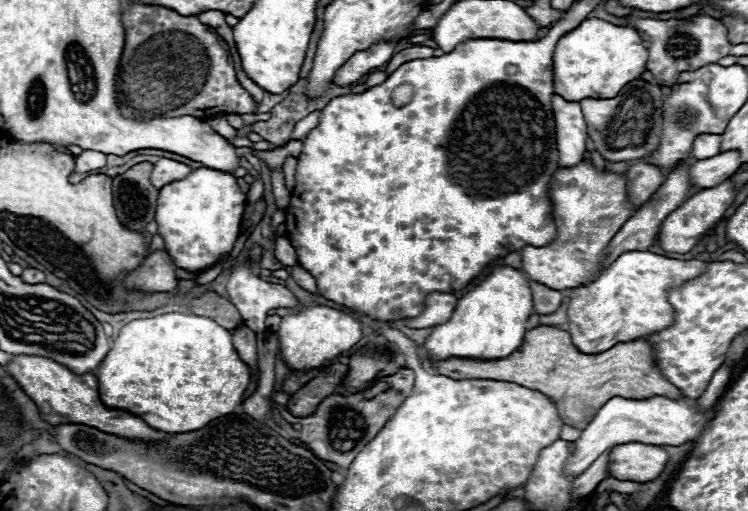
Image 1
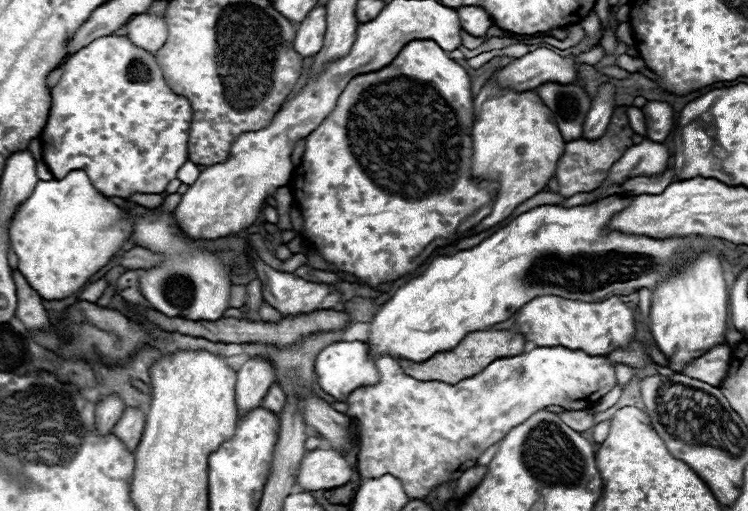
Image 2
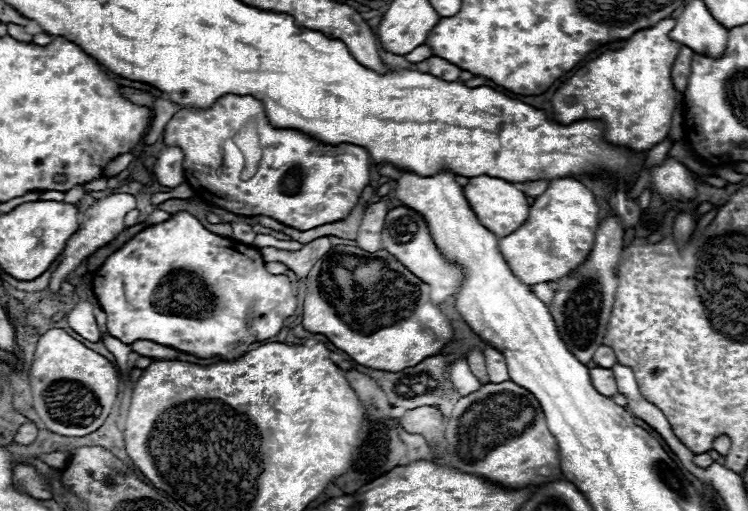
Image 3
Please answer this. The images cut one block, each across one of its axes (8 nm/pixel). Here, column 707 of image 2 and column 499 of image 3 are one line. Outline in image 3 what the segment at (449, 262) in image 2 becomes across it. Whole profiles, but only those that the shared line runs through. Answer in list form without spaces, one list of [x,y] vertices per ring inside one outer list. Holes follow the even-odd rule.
[[[556,178],[548,184],[546,192],[530,204],[528,220],[512,234],[502,236],[498,246],[520,282],[528,286],[556,282],[588,258],[598,222],[600,218],[594,194],[574,178]]]

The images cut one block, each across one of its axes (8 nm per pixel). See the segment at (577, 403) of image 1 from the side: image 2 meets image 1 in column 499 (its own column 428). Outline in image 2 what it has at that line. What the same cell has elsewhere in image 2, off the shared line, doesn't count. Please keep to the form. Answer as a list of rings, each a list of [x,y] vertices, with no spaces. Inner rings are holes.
[[[478,330],[470,332],[456,348],[448,352],[438,352],[426,362],[410,362],[410,360],[398,360],[398,364],[408,372],[408,376],[416,376],[418,380],[444,380],[446,384],[456,384],[468,376],[476,376],[476,372],[482,372],[492,360],[500,356],[516,356],[524,352],[526,338],[516,330]]]

